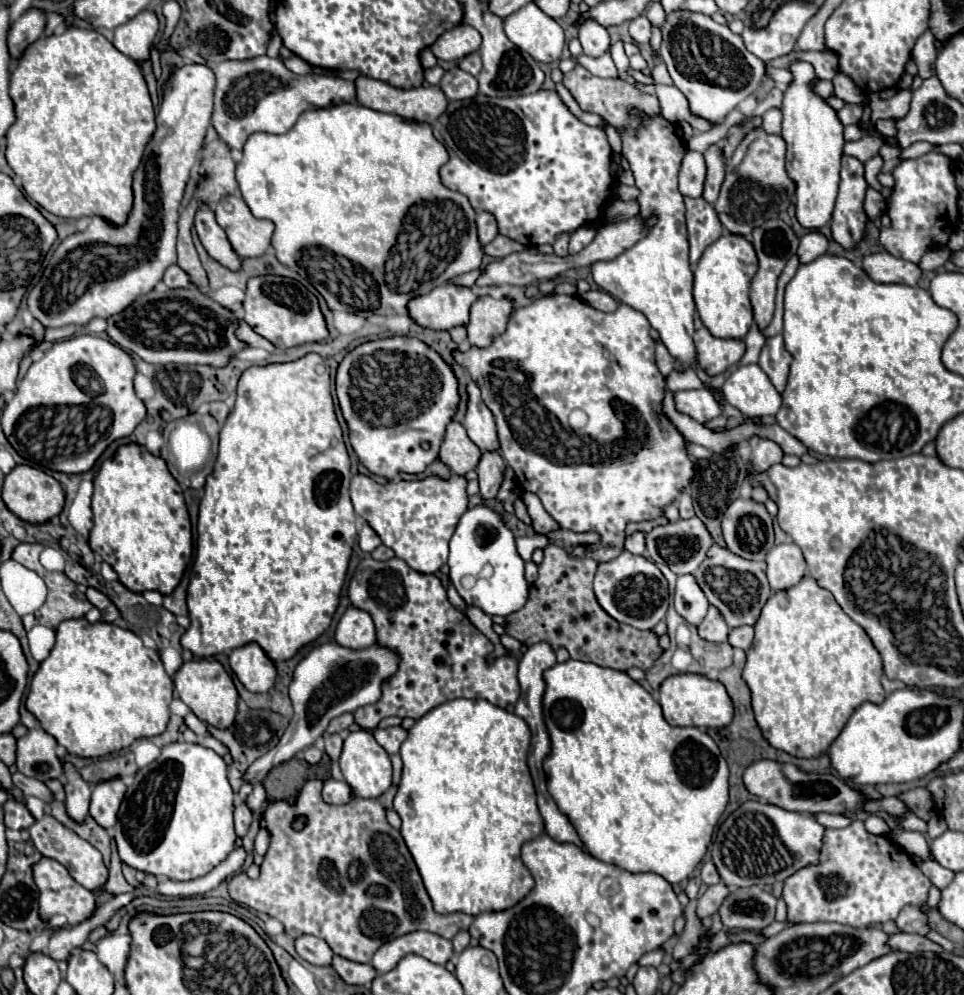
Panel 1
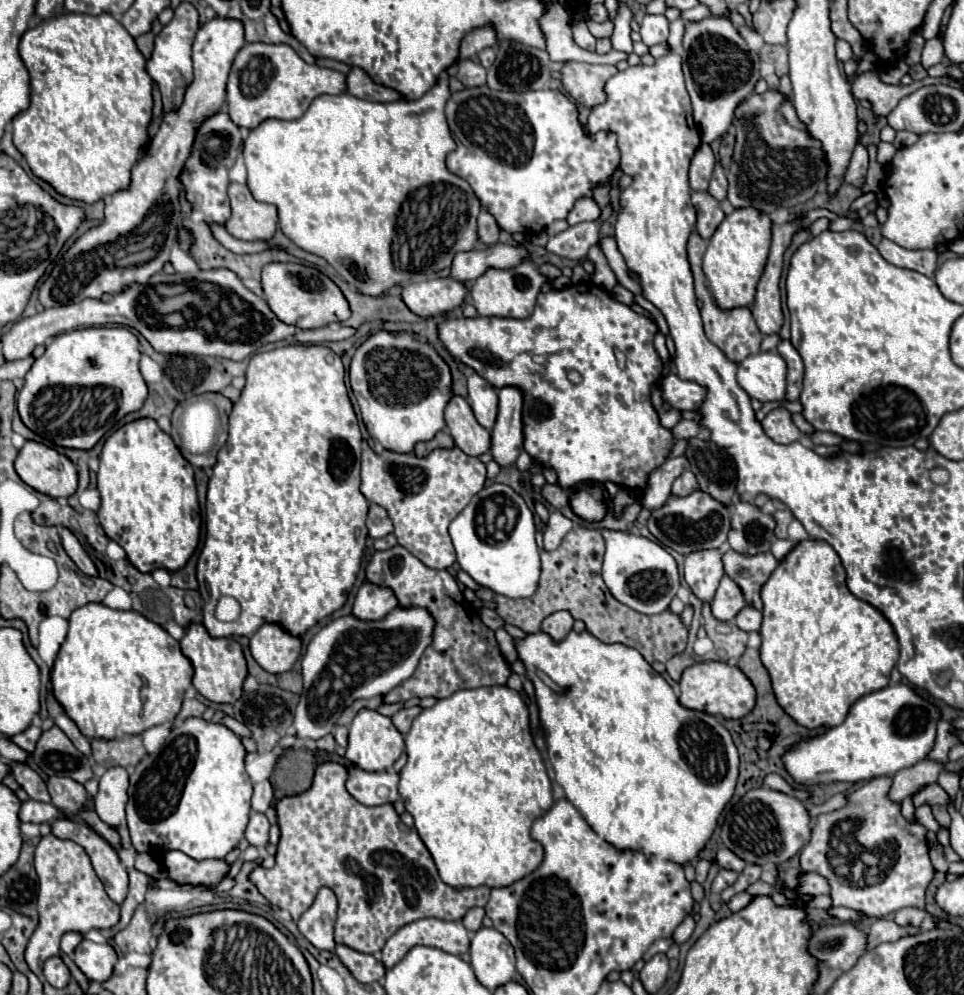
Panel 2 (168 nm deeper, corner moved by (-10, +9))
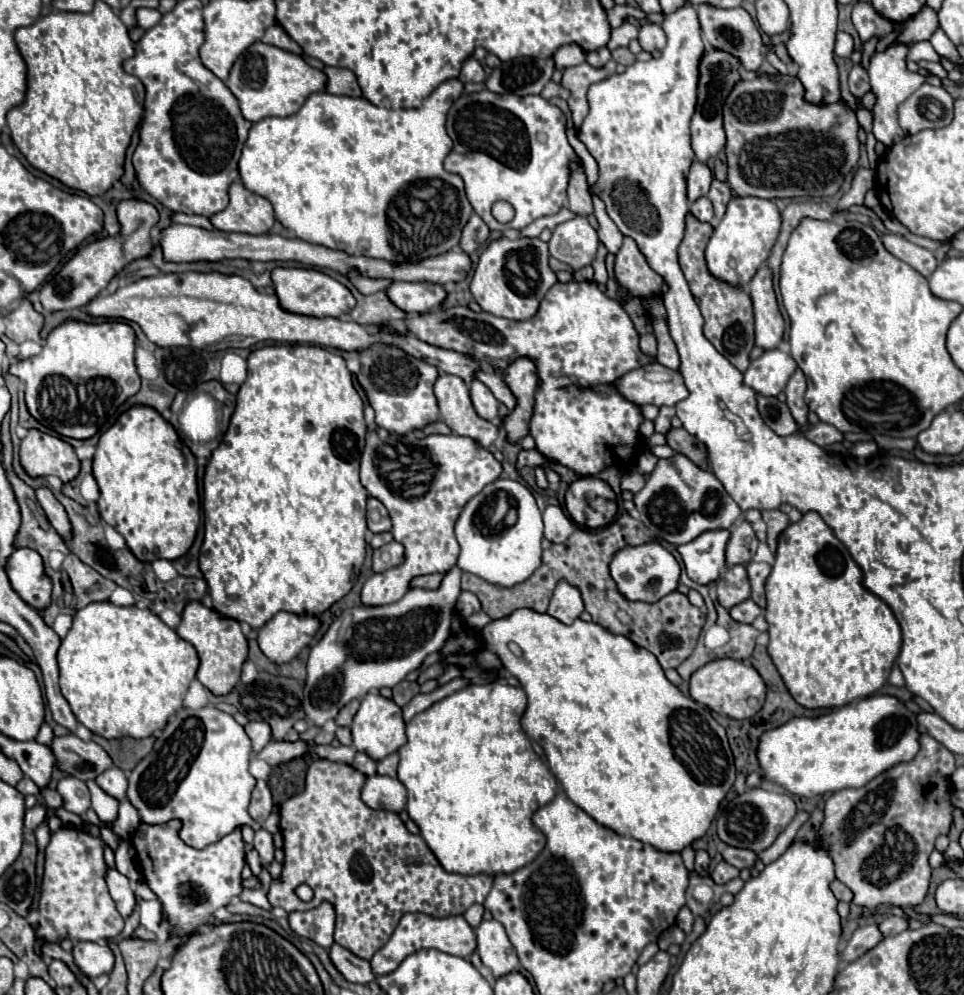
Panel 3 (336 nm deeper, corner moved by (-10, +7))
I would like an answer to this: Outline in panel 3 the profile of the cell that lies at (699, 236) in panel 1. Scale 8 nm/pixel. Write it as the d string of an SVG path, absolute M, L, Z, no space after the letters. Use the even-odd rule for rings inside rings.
M700 197L698 201L694 201L694 203L692 203L692 207L690 207L690 211L692 211L692 215L694 215L696 219L706 221L706 223L710 223L710 221L712 221L712 217L714 217L712 203L710 203L710 199L708 199L708 197Z

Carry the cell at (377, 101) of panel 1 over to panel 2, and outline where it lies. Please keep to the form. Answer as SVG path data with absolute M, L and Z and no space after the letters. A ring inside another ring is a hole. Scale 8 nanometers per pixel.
M352 67L352 71L348 73L346 79L348 79L348 93L358 97L358 99L366 99L366 101L398 101L398 99L404 99L396 89L390 89L386 85L376 83L360 67Z

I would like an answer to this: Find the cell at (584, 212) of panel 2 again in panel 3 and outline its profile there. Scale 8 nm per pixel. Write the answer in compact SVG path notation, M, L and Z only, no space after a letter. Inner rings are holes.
M570 163L570 181L568 181L568 207L578 215L590 215L592 197L588 193L588 181L582 163Z

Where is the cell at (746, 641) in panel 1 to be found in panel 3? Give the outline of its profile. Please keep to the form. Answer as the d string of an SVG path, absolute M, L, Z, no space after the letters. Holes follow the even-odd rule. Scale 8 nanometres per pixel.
M746 599L746 601L742 601L730 609L732 619L740 621L740 623L752 623L760 613L762 613L762 609L752 599Z

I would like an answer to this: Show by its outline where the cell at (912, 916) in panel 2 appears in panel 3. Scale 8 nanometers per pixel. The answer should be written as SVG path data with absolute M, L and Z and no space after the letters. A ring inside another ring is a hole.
M888 915L888 917L884 917L884 919L878 923L878 929L880 929L880 933L882 933L884 937L888 937L888 935L898 935L898 933L902 933L906 927L908 927L908 921L902 919L902 917L894 917L894 915Z

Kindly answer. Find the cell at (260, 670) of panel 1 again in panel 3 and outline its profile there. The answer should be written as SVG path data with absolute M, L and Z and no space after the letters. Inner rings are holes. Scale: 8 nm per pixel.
M276 613L260 631L258 645L274 663L294 659L320 629L320 619L306 613Z

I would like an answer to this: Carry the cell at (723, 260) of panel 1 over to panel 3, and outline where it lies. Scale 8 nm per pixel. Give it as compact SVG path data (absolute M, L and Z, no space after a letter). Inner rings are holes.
M734 197L728 203L726 215L716 225L708 247L706 247L706 263L714 277L746 287L746 283L754 277L758 267L768 259L778 235L780 235L782 217L774 201L758 199L758 197Z

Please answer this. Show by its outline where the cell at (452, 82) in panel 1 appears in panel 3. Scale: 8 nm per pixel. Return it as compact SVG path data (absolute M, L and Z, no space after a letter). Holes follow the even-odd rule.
M470 57L470 59L466 59L466 63L464 63L458 79L462 83L470 83L470 81L472 83L482 83L486 79L486 73L484 73L484 67L474 57Z

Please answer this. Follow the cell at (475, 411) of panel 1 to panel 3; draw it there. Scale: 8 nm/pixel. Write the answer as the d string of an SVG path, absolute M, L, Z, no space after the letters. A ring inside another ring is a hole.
M476 379L470 385L470 397L472 397L472 403L474 403L476 413L482 419L496 421L496 417L498 417L498 399L492 395L492 391L482 381Z

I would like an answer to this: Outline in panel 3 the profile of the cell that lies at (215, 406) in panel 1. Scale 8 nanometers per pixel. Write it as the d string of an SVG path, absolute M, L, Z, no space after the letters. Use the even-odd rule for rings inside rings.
M226 353L222 359L222 371L220 371L220 381L224 385L228 383L244 383L246 379L246 359L242 359L236 353Z

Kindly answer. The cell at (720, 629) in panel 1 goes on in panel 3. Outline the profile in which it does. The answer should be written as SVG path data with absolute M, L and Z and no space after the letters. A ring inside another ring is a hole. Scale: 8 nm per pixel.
M734 565L724 577L718 579L718 601L726 609L746 601L750 597L750 581L746 565Z

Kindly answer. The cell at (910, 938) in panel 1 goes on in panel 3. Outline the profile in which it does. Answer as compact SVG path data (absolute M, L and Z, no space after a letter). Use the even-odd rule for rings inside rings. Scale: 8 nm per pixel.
M870 923L866 927L860 927L854 931L852 939L846 943L844 951L842 951L842 959L844 961L856 961L858 957L862 957L866 951L870 951L870 947L878 945L882 941L882 933L878 931L876 923Z

